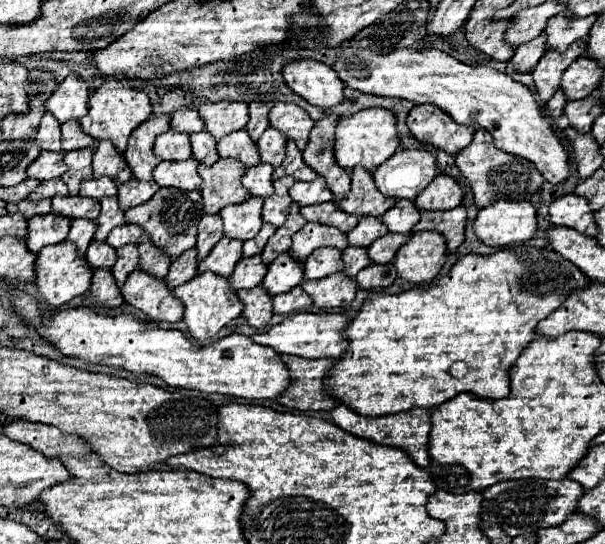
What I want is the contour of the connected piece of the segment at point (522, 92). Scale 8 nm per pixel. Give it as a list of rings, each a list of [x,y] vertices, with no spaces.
[[[337,48],[333,70],[347,88],[373,96],[403,98],[417,104],[431,102],[459,124],[489,130],[497,148],[527,158],[551,184],[563,184],[571,176],[565,144],[553,132],[553,126],[533,92],[495,68],[467,66],[433,48],[399,48],[389,54],[377,54],[367,48]]]

